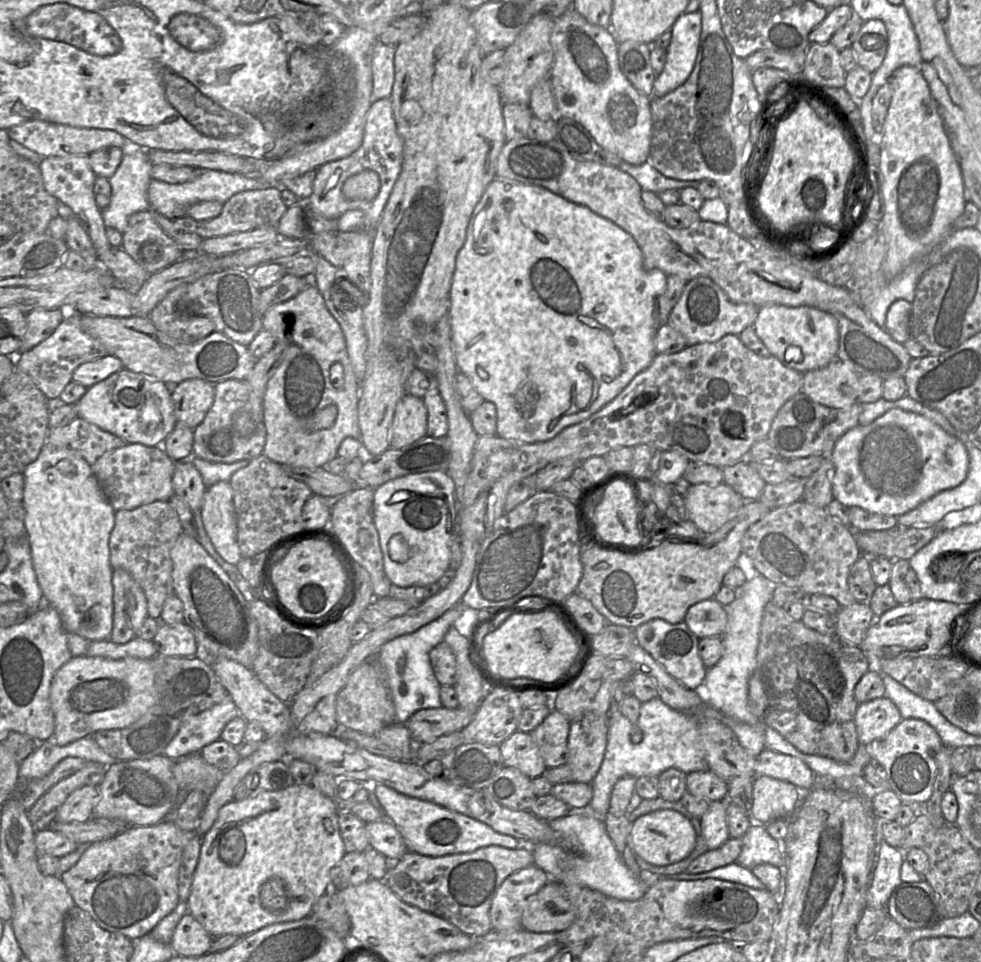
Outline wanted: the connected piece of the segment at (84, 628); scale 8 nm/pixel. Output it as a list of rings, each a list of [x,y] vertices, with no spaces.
[[[46,442],[37,459],[22,473],[25,527],[32,561],[43,595],[56,608],[67,632],[89,641],[108,640],[113,627],[113,584],[109,538],[115,524],[115,510],[105,496],[91,465],[75,450]]]

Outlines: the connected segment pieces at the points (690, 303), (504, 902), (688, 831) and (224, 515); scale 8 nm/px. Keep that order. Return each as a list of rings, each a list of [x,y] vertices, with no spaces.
[[[697,277],[687,282],[683,292],[673,307],[668,324],[682,334],[687,346],[716,342],[726,335],[739,335],[746,327],[753,326],[758,316],[759,308],[749,303],[732,302],[723,289],[708,277]]]
[[[530,865],[508,876],[494,896],[489,915],[495,931],[522,929],[525,901],[550,881],[548,874]]]
[[[671,809],[655,810],[639,816],[630,828],[632,847],[636,855],[656,866],[666,866],[687,857],[695,846],[695,830],[681,813]]]
[[[228,481],[206,488],[200,512],[205,531],[218,554],[226,562],[237,565],[242,556],[237,543],[233,490]]]

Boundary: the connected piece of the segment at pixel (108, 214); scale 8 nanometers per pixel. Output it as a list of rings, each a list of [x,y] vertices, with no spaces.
[[[128,147],[117,170],[109,178],[111,200],[109,205],[102,210],[106,227],[115,228],[124,233],[128,227],[128,219],[132,214],[150,209],[147,189],[151,181],[151,171],[152,164],[148,157],[148,150],[139,147]]]

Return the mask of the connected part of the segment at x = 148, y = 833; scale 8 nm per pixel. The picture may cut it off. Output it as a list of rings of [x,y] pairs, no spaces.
[[[175,822],[129,826],[112,838],[89,844],[79,861],[59,877],[75,904],[86,911],[101,928],[134,940],[149,934],[179,904],[179,873],[189,835]]]

